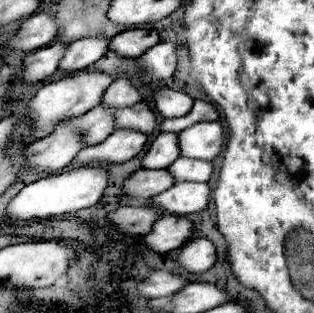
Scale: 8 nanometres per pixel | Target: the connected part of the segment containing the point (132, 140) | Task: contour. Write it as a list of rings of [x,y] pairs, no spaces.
[[[119,128],[101,144],[85,146],[75,160],[81,166],[95,166],[95,164],[109,166],[109,164],[127,162],[143,150],[145,142],[147,136],[143,132],[133,132],[131,128]]]

